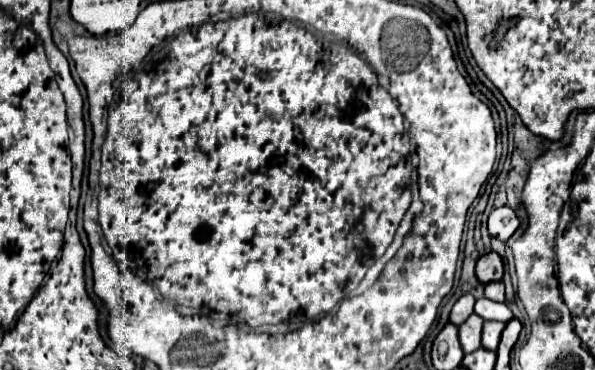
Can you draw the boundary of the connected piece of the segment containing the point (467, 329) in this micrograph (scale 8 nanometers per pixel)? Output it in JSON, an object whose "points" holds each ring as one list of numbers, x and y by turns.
{"points":[[470,315,460,327,458,327,458,337,464,353,472,353,480,349,480,335,482,335,482,323,484,319,478,315]]}

